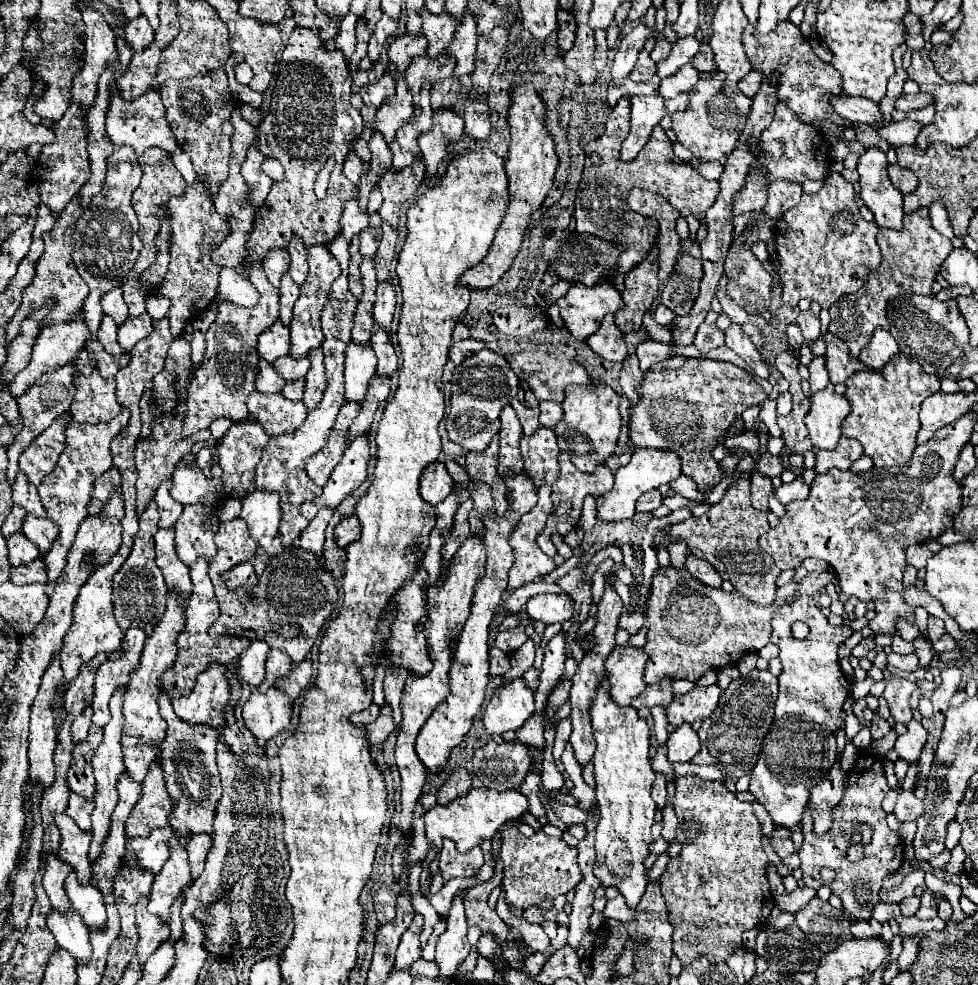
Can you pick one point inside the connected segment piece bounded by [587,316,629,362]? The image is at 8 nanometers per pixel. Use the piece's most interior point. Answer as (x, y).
(608, 342)

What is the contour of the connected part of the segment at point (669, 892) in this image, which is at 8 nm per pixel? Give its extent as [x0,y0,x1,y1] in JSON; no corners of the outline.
[659,776,775,966]

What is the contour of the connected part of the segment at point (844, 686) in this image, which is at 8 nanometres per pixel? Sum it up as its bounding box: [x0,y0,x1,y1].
[749,596,853,828]

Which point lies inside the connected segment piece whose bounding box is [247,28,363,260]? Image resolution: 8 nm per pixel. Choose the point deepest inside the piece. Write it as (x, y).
(306, 124)

